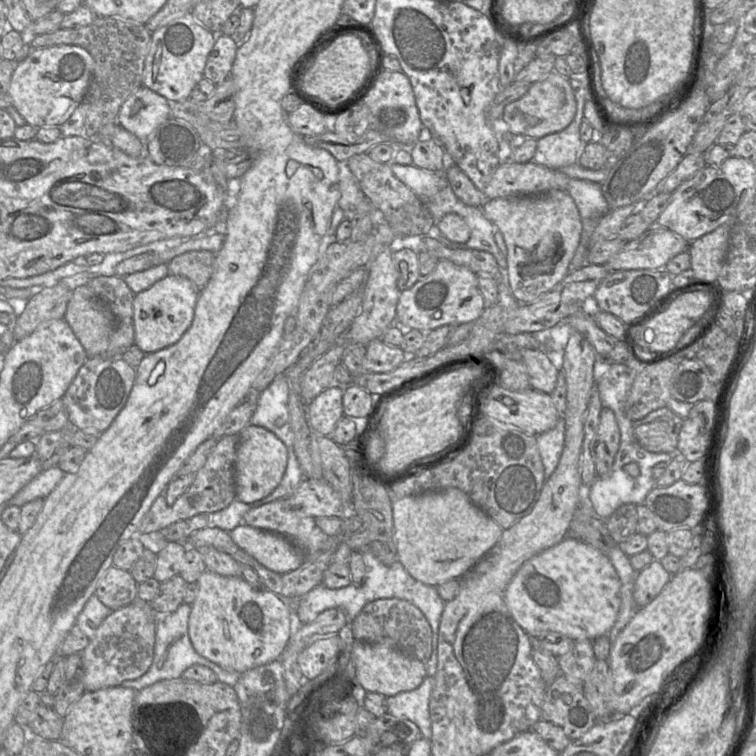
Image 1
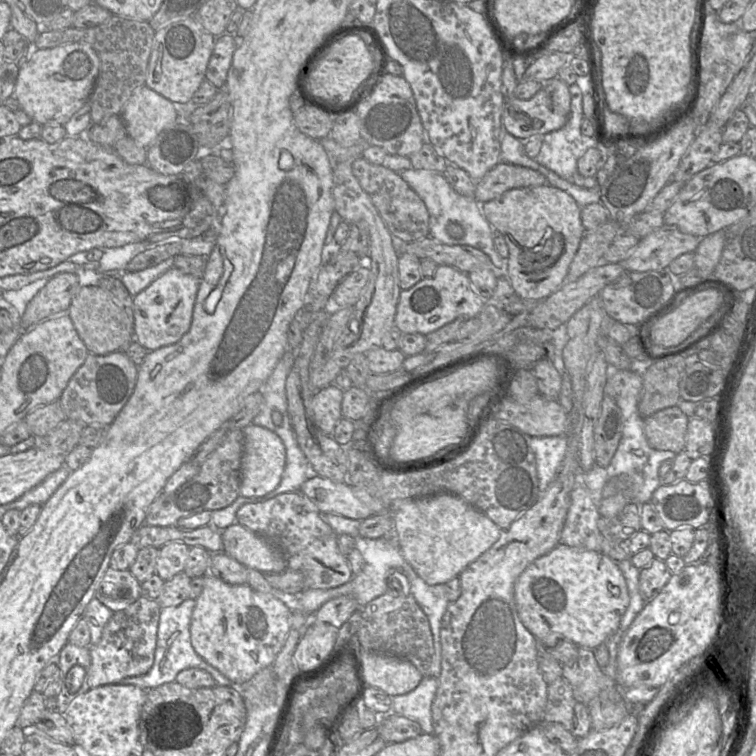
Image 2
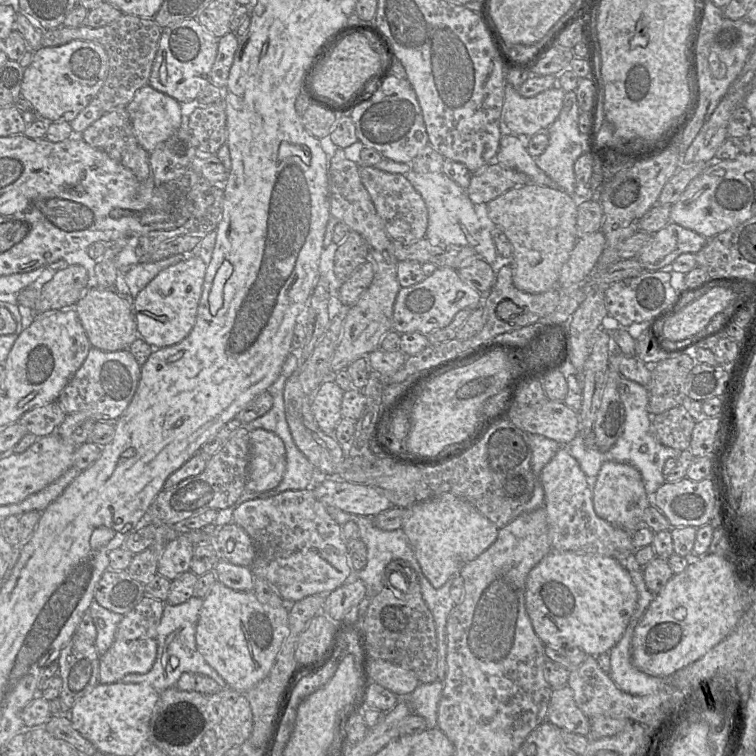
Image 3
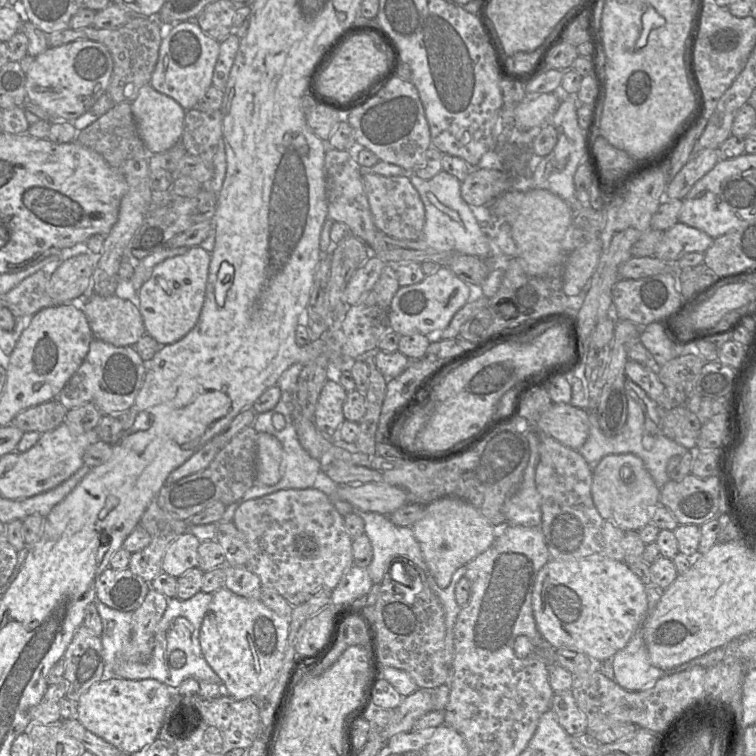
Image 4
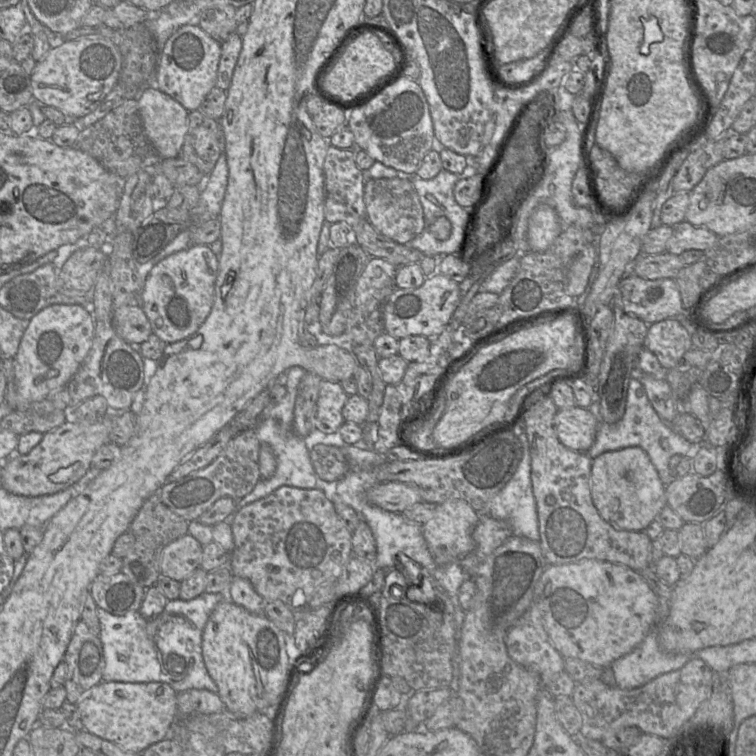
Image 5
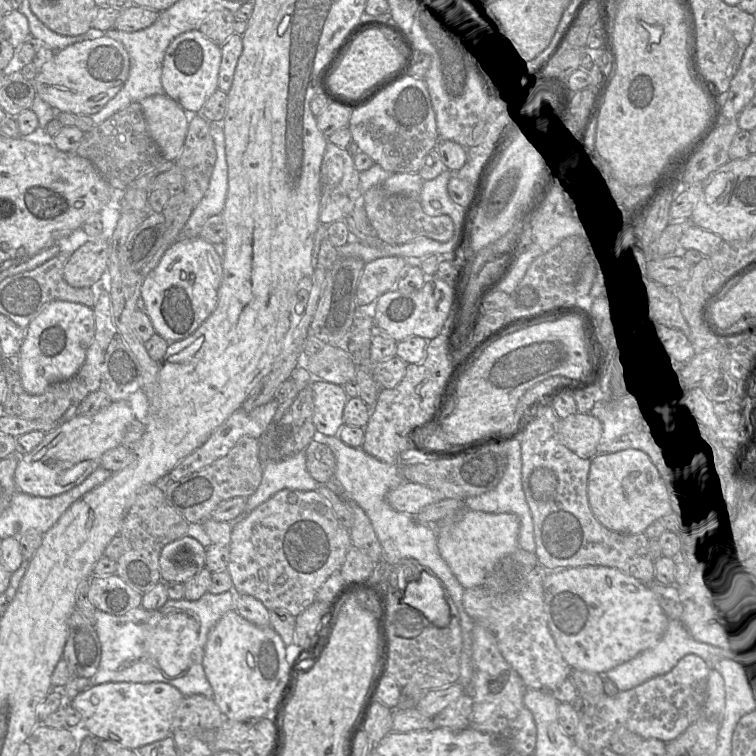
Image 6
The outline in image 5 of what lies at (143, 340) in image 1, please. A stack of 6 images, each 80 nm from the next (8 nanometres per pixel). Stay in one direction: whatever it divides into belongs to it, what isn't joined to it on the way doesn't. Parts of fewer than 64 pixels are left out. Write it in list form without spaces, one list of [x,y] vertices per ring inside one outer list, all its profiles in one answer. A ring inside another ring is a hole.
[[[196,244],[155,264],[141,292],[142,309],[151,324],[152,333],[166,344],[193,335],[211,312],[218,269],[218,257],[210,247]]]

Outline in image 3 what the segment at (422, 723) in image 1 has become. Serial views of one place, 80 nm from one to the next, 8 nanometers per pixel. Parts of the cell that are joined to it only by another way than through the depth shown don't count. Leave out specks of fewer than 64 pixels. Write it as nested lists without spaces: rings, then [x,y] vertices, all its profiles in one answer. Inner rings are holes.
[[[443,682],[419,683],[416,689],[407,697],[399,700],[408,702],[412,713],[423,717],[427,729],[437,727],[437,708],[443,690]]]

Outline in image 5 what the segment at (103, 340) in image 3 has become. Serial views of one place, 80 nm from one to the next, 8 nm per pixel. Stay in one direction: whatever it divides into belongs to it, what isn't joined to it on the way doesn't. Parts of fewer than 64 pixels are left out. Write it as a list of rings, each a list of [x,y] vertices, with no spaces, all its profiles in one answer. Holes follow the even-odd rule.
[[[137,305],[115,308],[112,321],[117,334],[129,344],[141,344],[152,334],[146,314]]]

